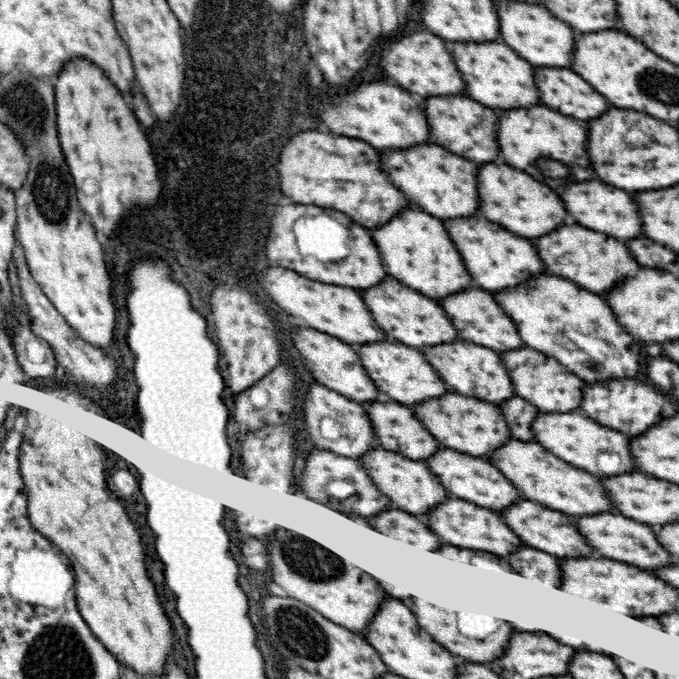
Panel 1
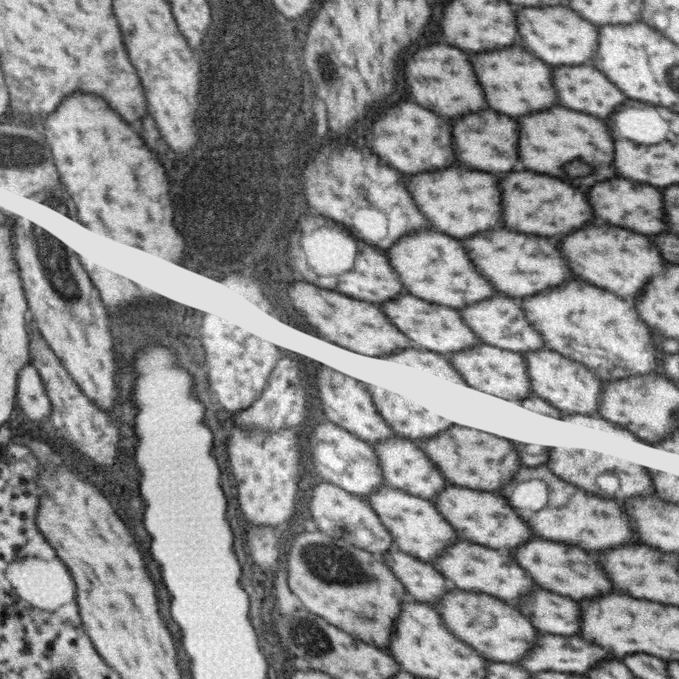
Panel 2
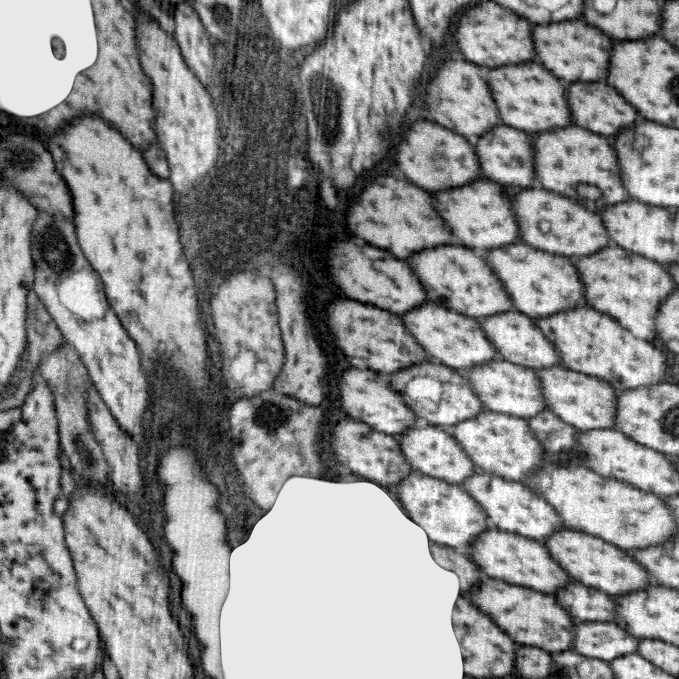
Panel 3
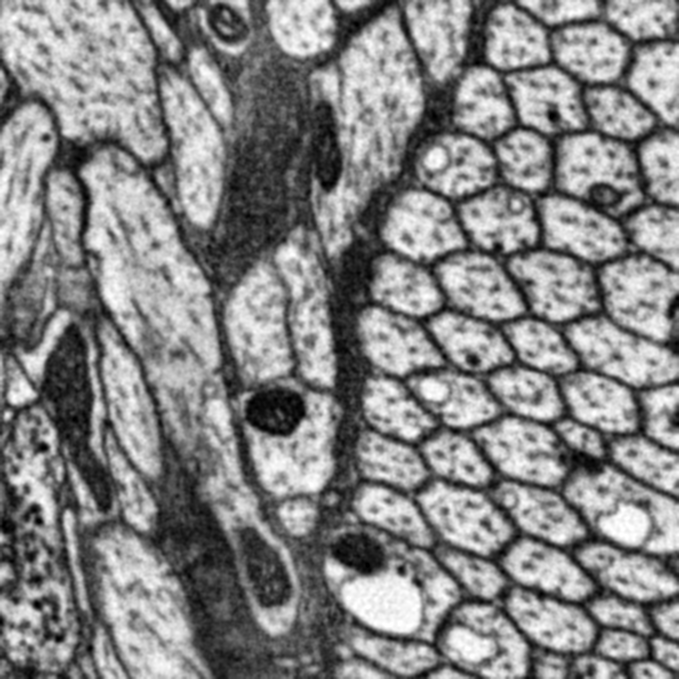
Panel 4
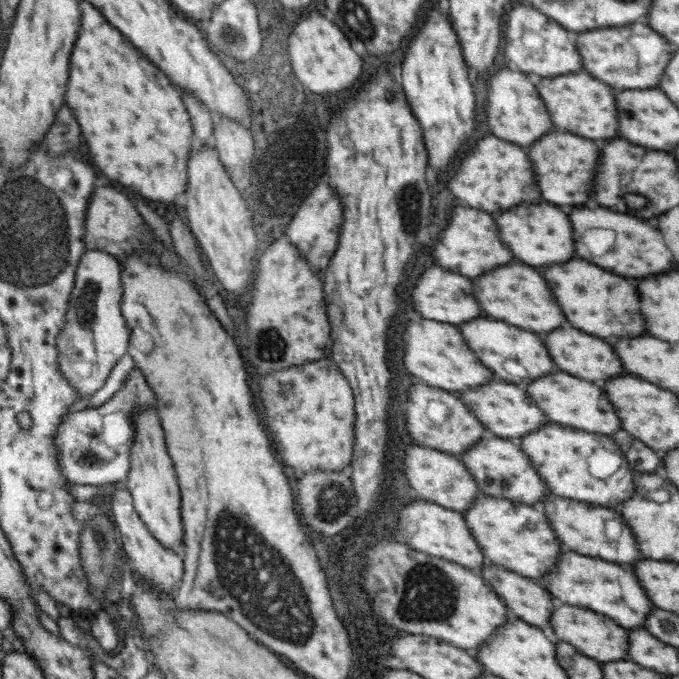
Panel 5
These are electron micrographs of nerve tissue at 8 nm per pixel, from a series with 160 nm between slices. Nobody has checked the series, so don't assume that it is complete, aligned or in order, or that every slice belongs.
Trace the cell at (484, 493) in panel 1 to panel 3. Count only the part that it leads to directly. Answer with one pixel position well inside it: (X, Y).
(510, 507)

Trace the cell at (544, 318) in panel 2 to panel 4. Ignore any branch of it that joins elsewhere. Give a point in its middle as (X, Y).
(602, 348)

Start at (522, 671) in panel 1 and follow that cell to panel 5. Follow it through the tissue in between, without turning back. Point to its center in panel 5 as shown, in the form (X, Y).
(643, 649)

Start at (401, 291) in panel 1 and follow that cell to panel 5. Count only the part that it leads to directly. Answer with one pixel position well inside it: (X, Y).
(507, 352)

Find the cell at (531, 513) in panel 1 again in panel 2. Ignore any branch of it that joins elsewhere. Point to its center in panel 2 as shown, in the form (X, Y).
(566, 570)

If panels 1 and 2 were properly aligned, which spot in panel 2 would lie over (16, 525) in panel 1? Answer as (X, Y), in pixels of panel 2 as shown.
(13, 532)

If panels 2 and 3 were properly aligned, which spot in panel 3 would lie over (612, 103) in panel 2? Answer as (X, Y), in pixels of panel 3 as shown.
(606, 118)

